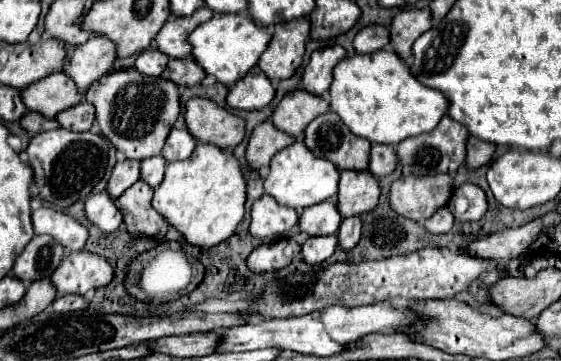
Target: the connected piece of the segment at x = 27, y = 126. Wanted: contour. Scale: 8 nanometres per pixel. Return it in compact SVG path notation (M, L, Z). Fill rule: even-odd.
M26 112L20 120L20 126L30 134L30 136L36 136L40 132L48 132L48 130L54 130L58 128L58 122L56 120L46 120L42 118L40 114L36 112Z

